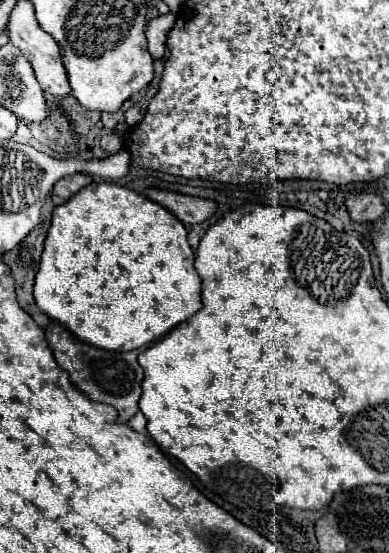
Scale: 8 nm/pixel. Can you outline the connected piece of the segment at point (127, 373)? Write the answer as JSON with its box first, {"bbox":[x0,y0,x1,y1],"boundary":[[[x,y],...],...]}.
{"bbox":[47,321,145,423],"boundary":[[[51,321],[47,331],[47,343],[55,355],[55,361],[69,373],[69,379],[73,385],[77,385],[79,391],[83,391],[91,401],[97,403],[107,403],[117,409],[119,417],[117,423],[127,423],[137,411],[139,411],[139,399],[141,399],[141,381],[143,381],[143,369],[137,363],[139,353],[145,351],[145,347],[127,351],[127,353],[113,353],[113,351],[103,351],[97,347],[91,347],[87,343],[81,343],[75,339],[65,327],[59,323]]]}

